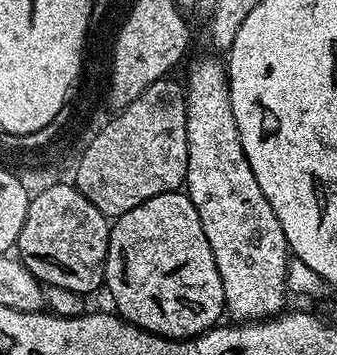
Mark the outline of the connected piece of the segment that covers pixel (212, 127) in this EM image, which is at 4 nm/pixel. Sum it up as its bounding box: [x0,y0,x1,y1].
[186,57,290,323]

